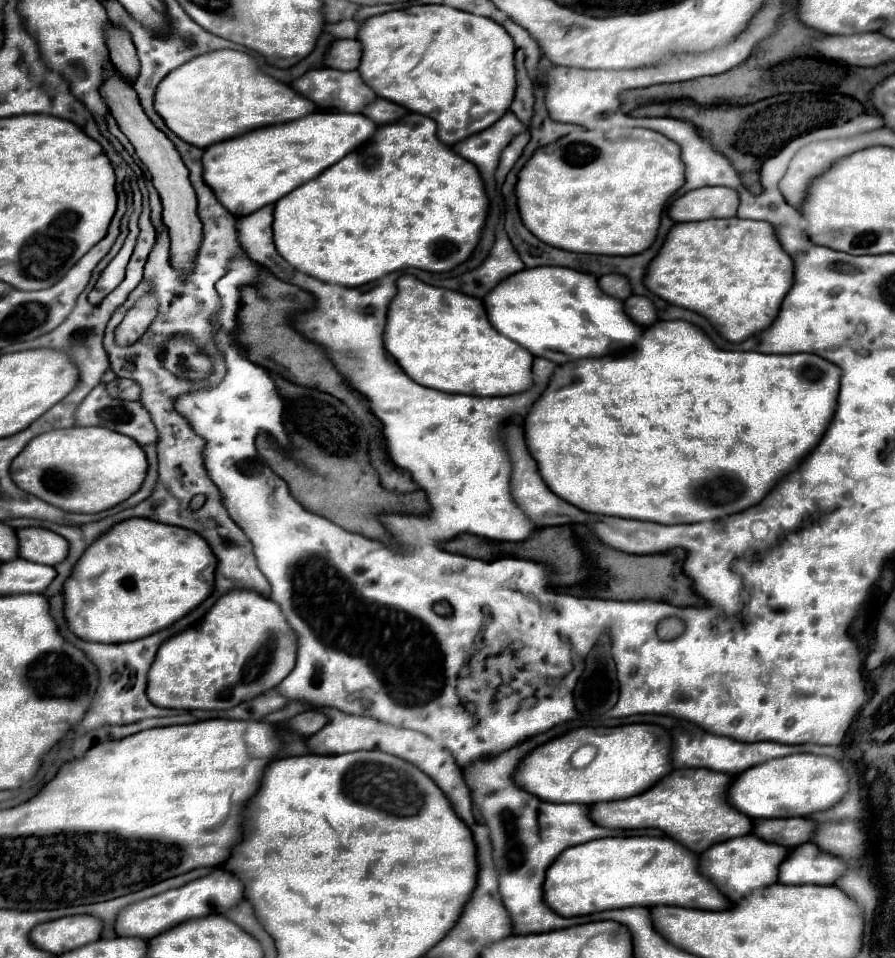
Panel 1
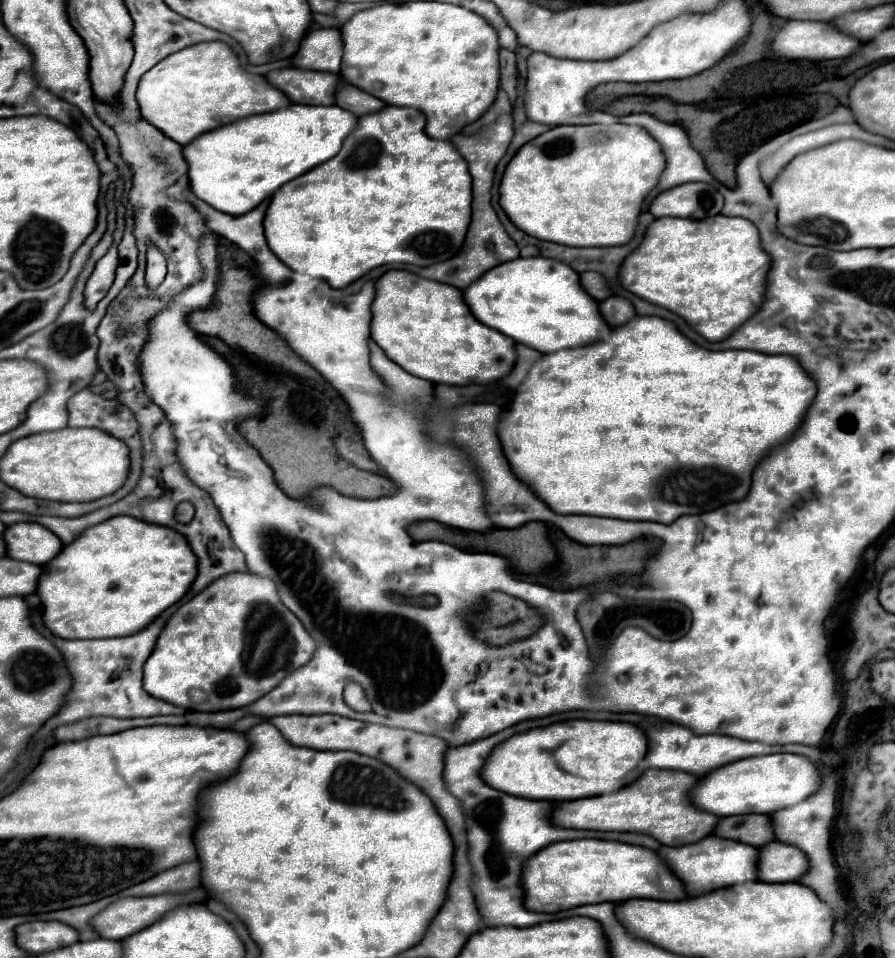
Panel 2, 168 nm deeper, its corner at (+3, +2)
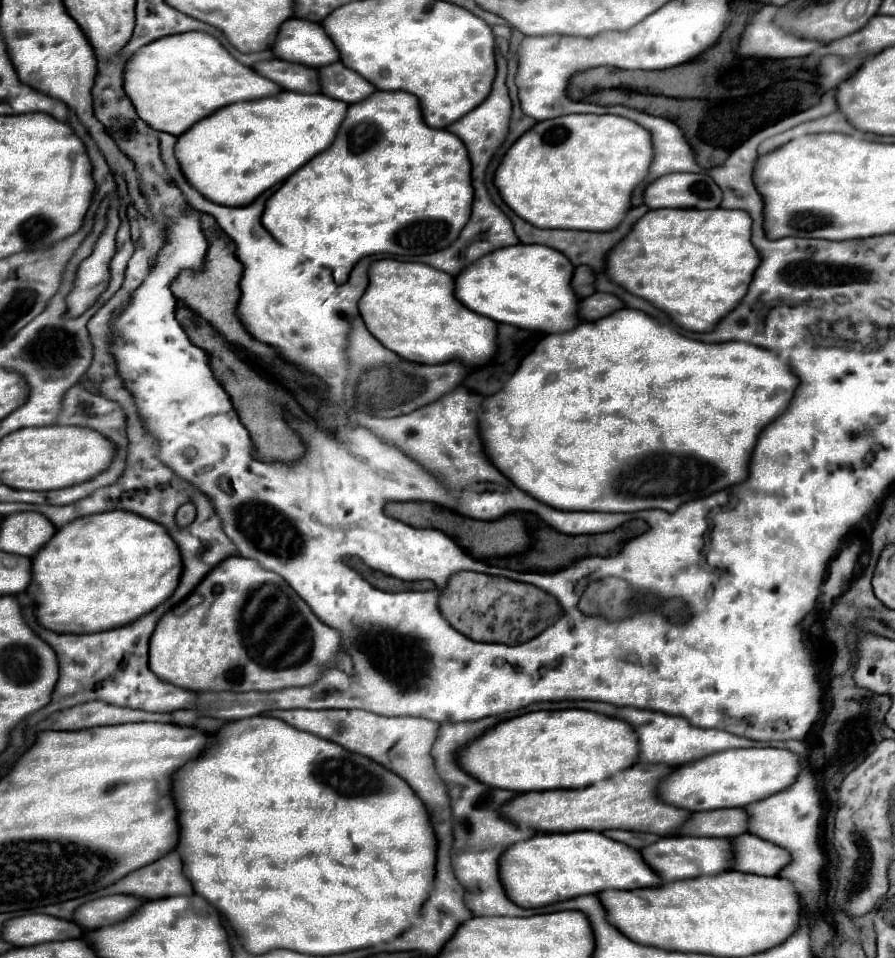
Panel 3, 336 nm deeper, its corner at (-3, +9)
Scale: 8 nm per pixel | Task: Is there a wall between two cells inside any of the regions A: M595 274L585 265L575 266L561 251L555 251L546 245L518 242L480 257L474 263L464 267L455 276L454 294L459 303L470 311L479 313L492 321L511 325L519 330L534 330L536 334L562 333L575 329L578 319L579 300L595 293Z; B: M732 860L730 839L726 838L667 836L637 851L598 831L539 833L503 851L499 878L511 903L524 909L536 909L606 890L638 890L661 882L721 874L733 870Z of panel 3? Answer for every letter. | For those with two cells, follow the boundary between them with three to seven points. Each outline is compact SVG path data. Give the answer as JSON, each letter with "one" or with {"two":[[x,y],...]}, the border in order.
{"A":{"two":[[575,266],[572,271],[570,286],[579,299]]},"B":{"two":[[640,851],[641,858],[661,881]]}}

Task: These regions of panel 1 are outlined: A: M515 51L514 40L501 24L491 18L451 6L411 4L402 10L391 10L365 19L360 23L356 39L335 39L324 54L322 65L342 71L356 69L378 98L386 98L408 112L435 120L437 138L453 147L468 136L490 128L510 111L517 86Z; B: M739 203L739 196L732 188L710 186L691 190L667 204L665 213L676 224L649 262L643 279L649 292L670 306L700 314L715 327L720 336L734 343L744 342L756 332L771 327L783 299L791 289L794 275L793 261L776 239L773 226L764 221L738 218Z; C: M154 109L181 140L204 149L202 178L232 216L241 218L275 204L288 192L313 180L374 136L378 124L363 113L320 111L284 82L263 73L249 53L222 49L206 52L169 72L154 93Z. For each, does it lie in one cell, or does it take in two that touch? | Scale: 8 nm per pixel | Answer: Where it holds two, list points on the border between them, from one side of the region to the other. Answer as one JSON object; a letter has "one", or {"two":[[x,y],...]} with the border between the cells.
{"A":{"two":[[355,39],[360,43],[361,49],[356,69]]},"B":{"two":[[736,215],[725,218],[710,217],[702,220],[678,221],[676,223]]},"C":{"two":[[318,110],[289,122],[257,127],[203,148]]}}

